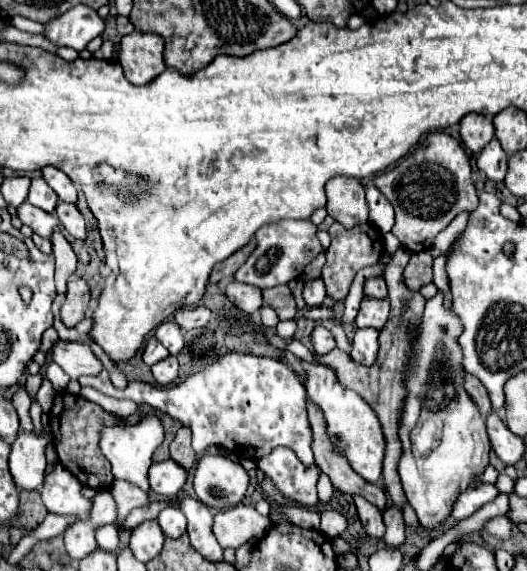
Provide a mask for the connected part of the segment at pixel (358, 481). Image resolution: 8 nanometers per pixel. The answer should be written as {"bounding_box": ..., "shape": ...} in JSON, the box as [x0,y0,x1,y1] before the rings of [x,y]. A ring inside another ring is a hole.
{"bounding_box":[306,398,386,510],"shape":[[[306,398],[306,410],[308,410],[310,428],[312,428],[312,452],[314,452],[314,460],[318,468],[330,476],[332,486],[336,486],[340,492],[350,494],[350,496],[354,494],[364,496],[368,502],[372,502],[374,506],[382,510],[386,506],[384,490],[376,484],[366,482],[362,476],[358,476],[352,470],[346,456],[342,456],[336,450],[334,442],[330,440],[328,430],[326,430],[326,420],[320,414],[320,408],[312,404],[308,398]]]}

